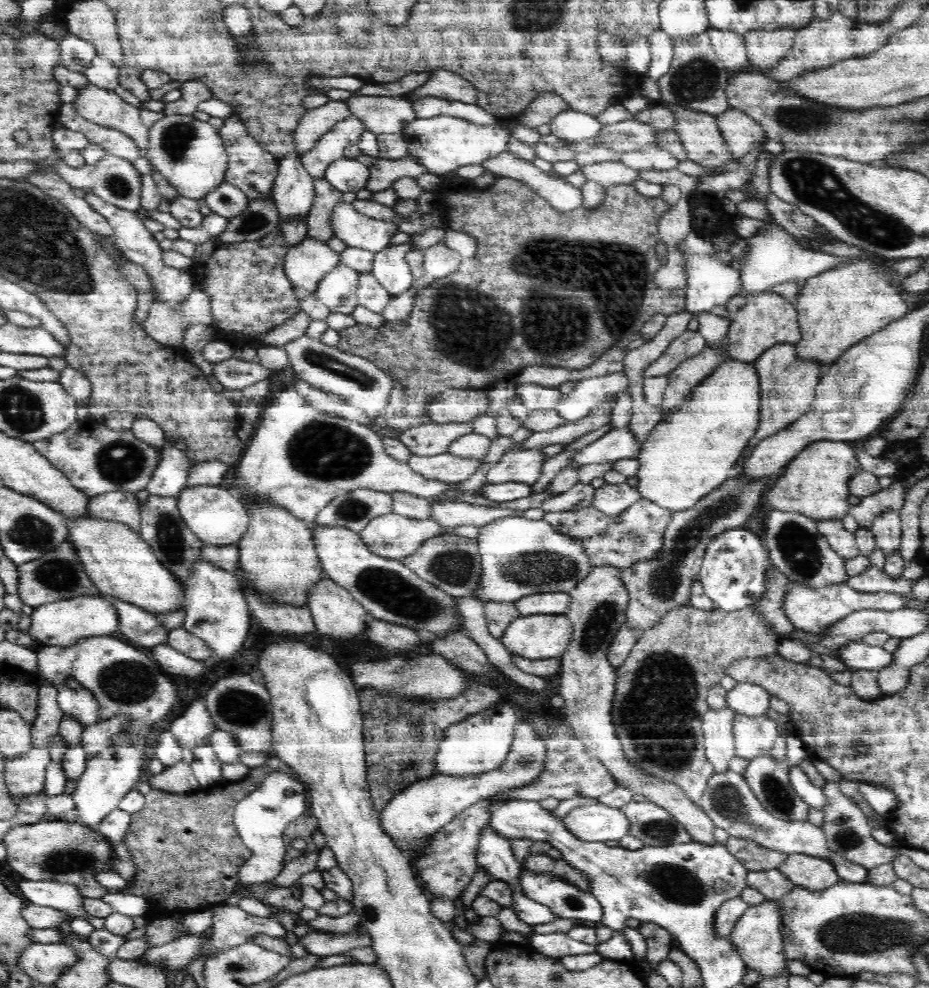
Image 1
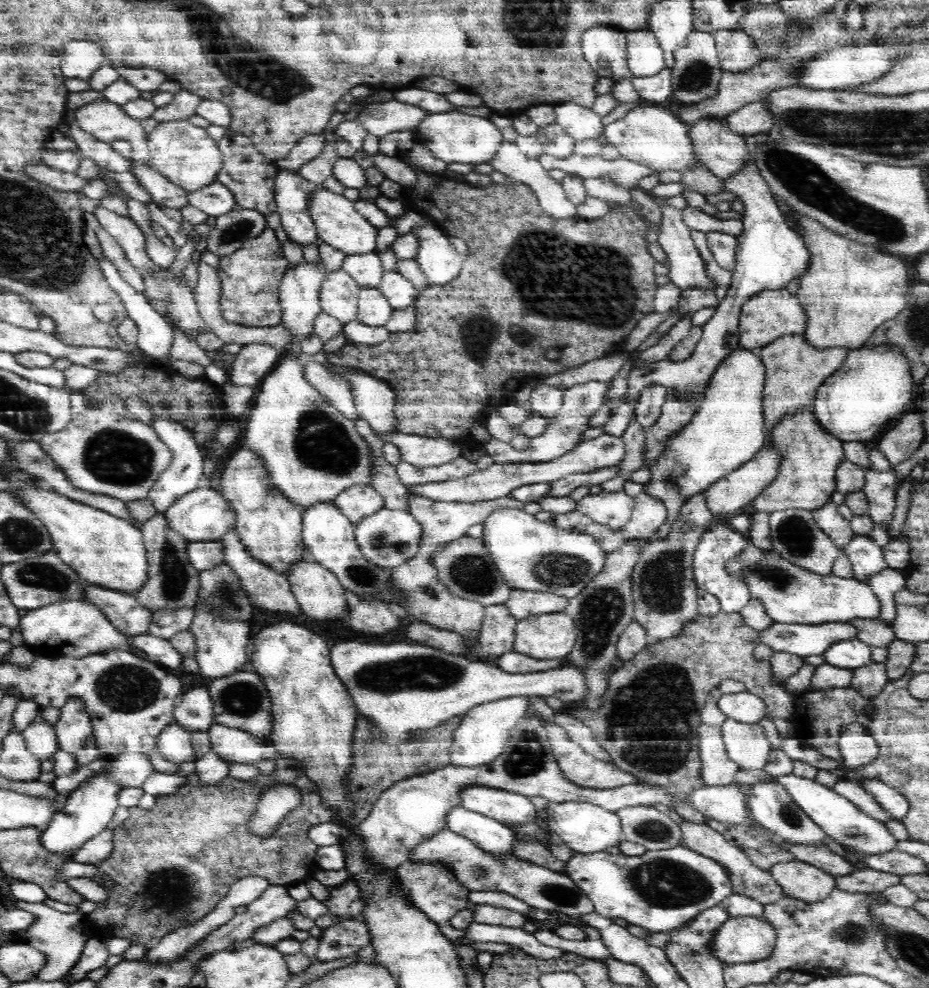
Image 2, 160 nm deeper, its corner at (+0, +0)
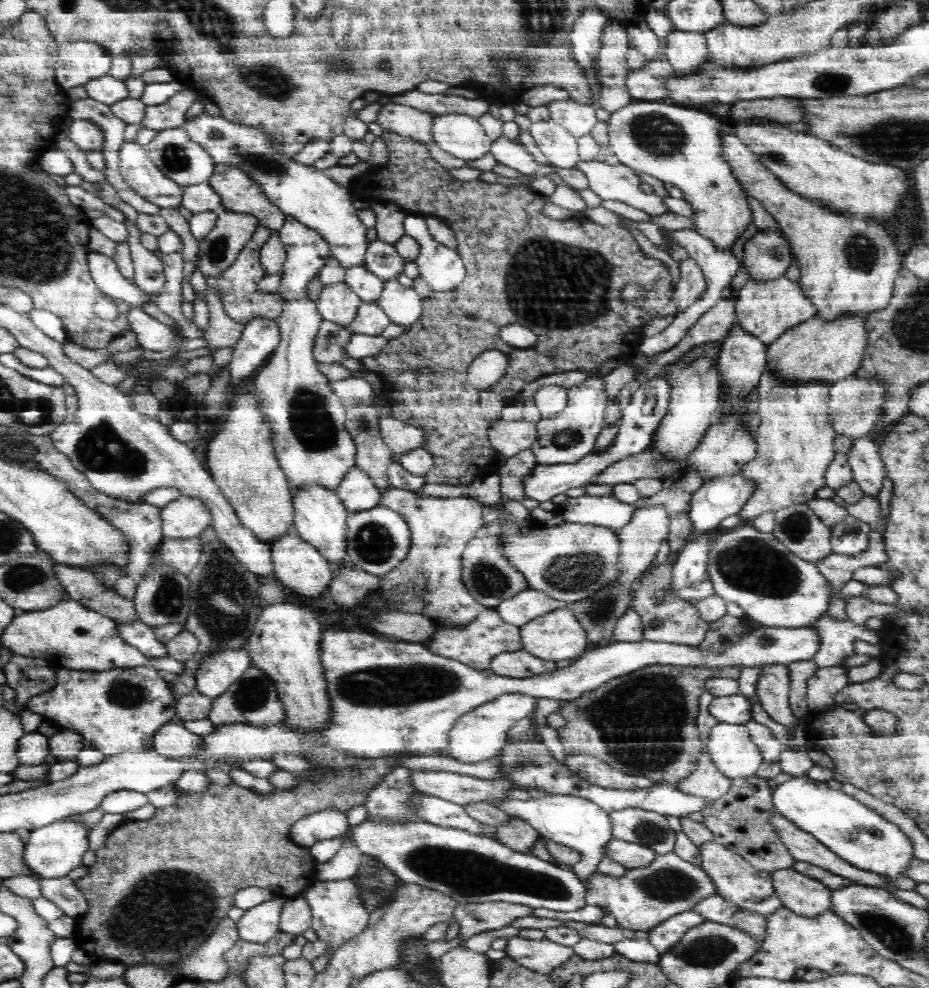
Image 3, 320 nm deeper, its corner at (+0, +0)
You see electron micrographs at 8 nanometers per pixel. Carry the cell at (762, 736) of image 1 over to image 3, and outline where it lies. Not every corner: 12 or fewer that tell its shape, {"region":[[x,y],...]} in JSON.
{"region":[[716,724],[705,742],[730,779],[764,762],[745,725]]}

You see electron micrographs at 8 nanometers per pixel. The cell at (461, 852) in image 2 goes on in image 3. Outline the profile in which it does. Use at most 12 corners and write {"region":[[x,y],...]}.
{"region":[[364,818],[347,836],[458,904],[586,906],[584,882],[488,836]]}

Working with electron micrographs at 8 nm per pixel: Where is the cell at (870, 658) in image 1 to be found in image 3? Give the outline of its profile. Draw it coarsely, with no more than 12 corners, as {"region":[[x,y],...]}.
{"region":[[827,614],[810,627],[822,644],[812,659],[819,668],[843,665],[856,640],[882,637],[850,619]]}

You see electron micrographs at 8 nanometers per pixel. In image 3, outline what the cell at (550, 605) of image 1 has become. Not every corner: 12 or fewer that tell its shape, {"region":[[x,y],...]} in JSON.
{"region":[[529,588],[494,609],[502,620],[521,627],[564,607],[545,592]]}

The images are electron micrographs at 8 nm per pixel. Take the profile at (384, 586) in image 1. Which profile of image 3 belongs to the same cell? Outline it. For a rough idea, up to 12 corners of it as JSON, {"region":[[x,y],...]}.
{"region":[[294,489],[290,532],[347,566],[350,511],[335,490]]}

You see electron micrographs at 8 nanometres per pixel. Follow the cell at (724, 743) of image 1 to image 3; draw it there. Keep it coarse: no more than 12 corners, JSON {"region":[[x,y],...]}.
{"region":[[704,746],[696,770],[675,788],[713,801],[732,779],[714,766]]}

